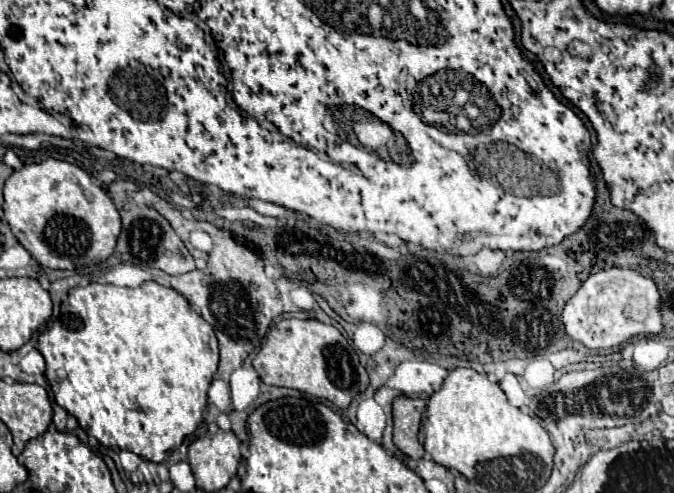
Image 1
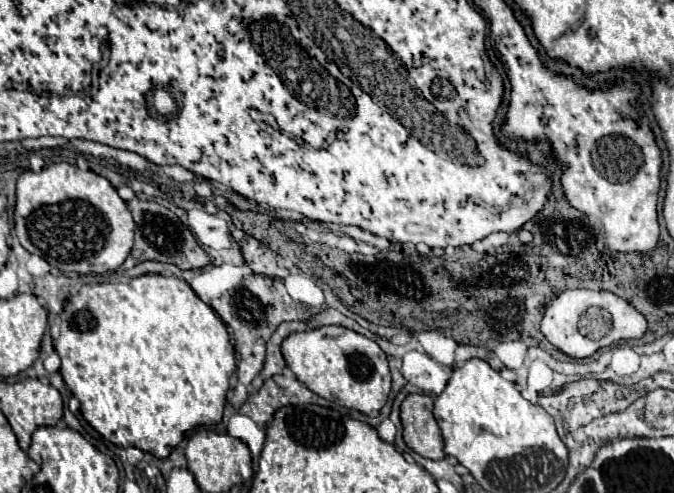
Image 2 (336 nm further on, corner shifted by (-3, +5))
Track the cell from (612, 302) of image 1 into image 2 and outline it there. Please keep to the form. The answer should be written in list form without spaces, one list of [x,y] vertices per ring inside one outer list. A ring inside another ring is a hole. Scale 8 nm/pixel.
[[[567,289],[551,301],[541,319],[541,333],[545,335],[545,339],[555,349],[575,359],[589,357],[595,351],[623,339],[639,339],[645,335],[645,331],[647,331],[645,317],[629,301],[609,291]]]

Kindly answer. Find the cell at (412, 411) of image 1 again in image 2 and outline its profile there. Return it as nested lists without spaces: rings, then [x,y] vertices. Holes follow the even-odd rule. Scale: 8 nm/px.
[[[407,395],[401,405],[401,423],[403,439],[415,453],[433,461],[445,457],[441,429],[433,417],[433,399],[429,395]]]

